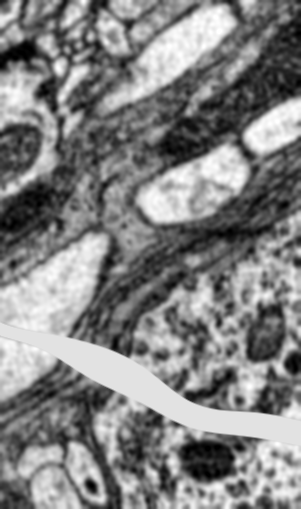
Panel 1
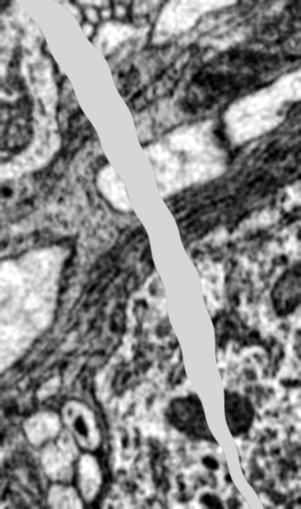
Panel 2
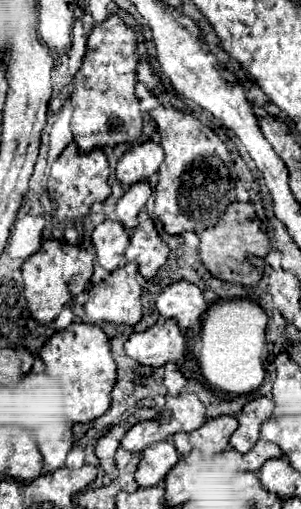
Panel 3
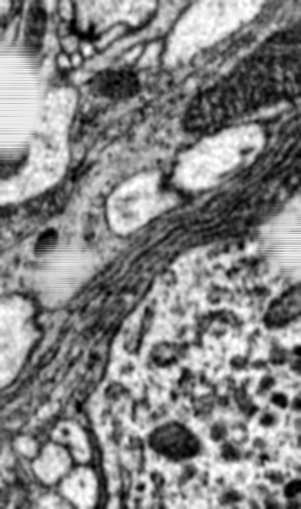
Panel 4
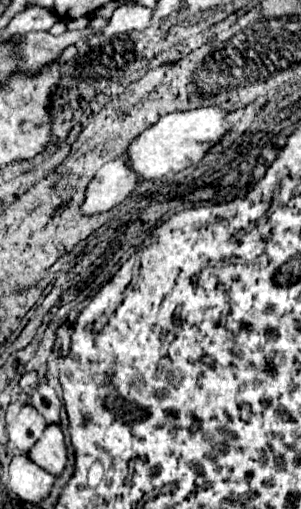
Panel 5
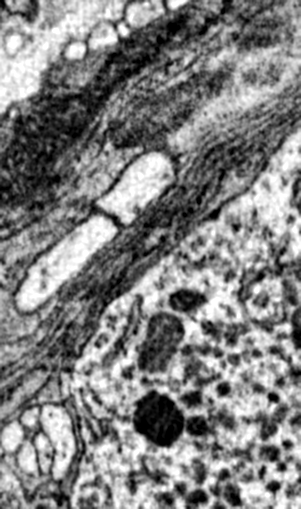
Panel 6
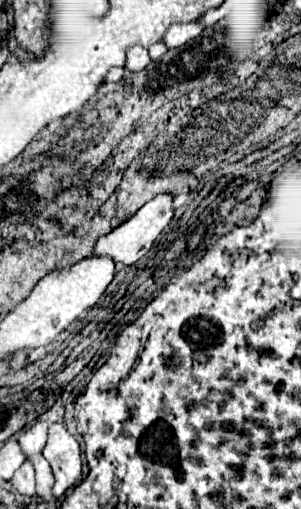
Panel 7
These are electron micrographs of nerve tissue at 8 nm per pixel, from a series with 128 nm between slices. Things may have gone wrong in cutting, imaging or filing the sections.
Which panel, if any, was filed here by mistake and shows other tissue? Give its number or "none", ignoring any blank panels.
3

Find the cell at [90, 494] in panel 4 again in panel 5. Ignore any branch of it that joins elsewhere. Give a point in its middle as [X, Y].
[51, 452]

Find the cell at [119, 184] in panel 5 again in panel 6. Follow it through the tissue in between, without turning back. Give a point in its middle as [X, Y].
[55, 268]

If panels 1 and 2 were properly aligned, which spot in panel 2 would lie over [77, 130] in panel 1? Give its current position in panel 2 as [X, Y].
[61, 121]

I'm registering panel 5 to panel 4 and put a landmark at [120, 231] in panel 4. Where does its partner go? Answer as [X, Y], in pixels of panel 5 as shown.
[108, 204]

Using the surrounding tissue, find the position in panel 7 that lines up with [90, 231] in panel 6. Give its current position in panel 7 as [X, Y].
[105, 262]

